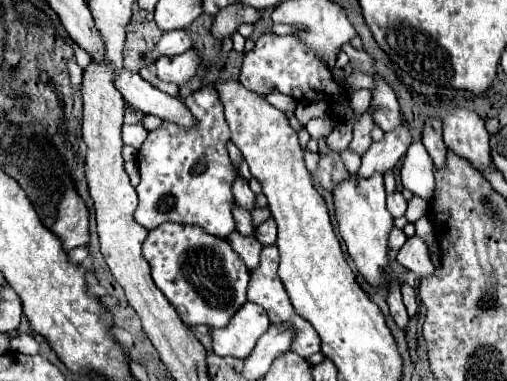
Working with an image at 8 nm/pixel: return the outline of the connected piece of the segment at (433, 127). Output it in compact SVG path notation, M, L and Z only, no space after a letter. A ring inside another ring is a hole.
M432 117L426 119L424 129L422 129L422 143L424 143L428 155L432 157L434 165L442 167L444 159L446 159L446 151L448 151L442 141L442 121L432 119Z

